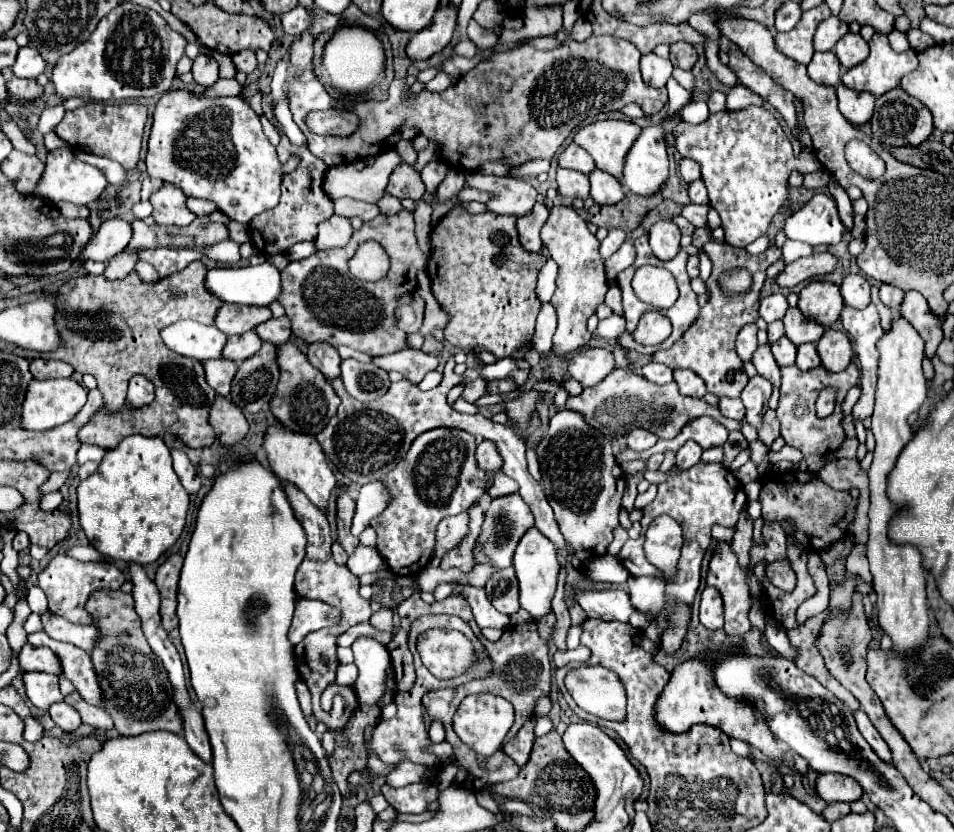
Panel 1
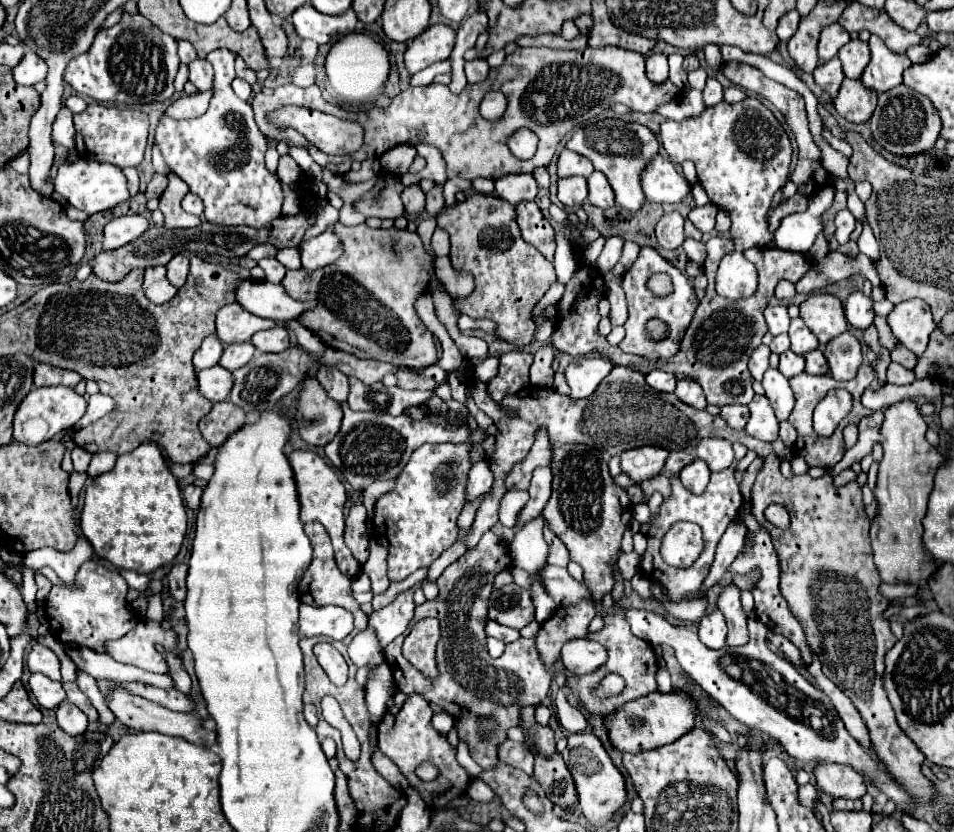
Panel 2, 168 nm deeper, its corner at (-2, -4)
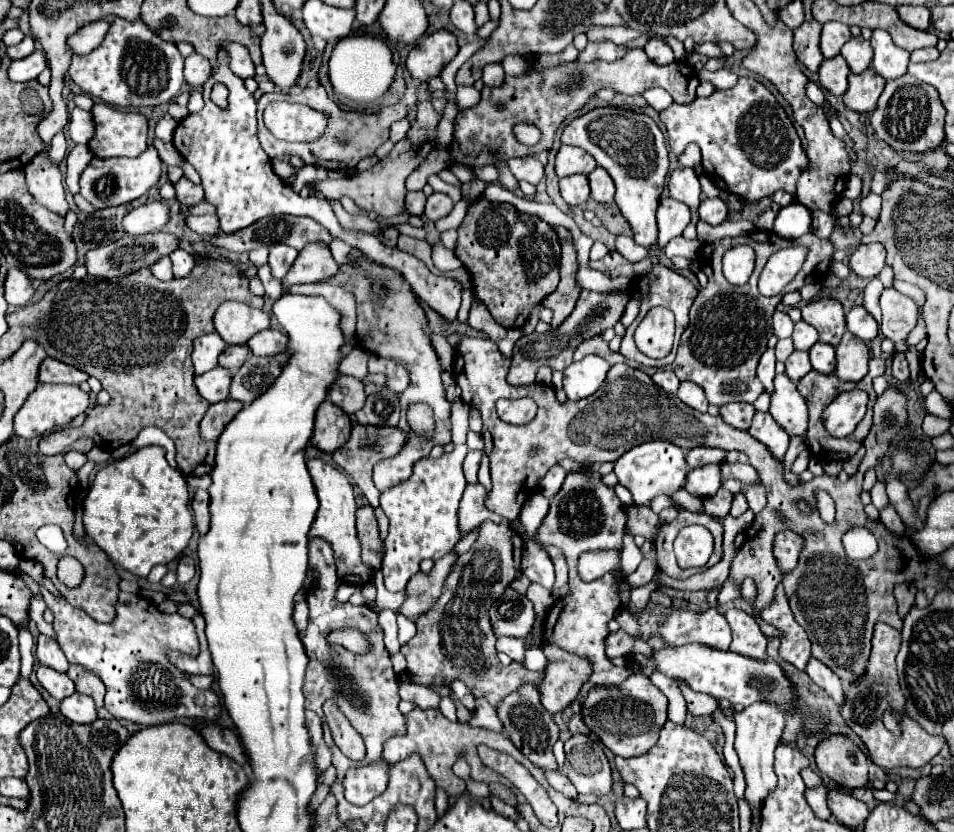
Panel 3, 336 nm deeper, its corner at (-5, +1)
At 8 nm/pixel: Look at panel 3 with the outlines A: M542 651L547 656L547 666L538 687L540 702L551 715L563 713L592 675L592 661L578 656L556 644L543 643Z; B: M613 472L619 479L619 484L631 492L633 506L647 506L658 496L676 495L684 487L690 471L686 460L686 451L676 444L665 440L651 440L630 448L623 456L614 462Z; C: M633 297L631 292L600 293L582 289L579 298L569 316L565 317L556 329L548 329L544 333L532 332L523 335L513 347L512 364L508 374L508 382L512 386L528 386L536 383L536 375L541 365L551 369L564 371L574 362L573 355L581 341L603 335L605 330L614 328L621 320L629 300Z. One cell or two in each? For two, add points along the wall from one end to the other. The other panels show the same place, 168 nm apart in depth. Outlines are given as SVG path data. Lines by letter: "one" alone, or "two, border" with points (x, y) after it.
A: one
B: one
C: one

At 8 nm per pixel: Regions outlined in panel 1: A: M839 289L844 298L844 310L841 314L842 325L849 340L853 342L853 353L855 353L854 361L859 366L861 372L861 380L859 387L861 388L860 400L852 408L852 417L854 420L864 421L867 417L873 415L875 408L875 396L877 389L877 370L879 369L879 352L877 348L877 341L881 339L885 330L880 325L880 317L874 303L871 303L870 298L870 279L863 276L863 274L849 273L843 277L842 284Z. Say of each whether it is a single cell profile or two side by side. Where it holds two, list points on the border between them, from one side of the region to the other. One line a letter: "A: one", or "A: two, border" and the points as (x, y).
A: two, border (870, 301), (865, 307), (860, 309), (852, 306), (845, 307)

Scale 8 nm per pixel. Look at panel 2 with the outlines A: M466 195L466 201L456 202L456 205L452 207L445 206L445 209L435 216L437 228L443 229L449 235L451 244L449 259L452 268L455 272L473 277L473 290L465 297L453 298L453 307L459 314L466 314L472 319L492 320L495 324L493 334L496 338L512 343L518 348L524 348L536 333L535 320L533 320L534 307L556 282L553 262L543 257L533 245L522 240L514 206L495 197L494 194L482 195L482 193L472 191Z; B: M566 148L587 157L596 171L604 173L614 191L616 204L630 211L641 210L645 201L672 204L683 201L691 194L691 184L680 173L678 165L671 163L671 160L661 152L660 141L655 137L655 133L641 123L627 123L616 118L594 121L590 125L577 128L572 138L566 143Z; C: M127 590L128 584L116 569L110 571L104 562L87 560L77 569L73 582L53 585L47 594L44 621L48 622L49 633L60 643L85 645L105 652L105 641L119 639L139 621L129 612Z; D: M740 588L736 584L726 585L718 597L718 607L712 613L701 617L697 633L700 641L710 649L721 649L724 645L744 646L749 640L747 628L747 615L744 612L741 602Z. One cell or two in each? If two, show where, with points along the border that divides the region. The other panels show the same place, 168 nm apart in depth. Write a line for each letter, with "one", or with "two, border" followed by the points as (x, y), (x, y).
A: one
B: two, border (660, 152), (638, 173), (638, 184), (645, 200)
C: one
D: two, border (716, 608), (723, 614), (725, 619), (725, 641), (727, 643)

